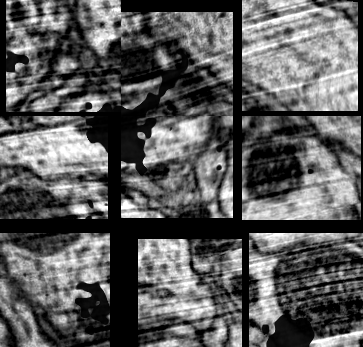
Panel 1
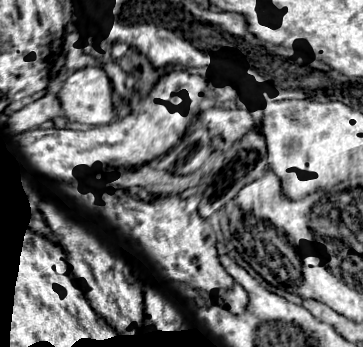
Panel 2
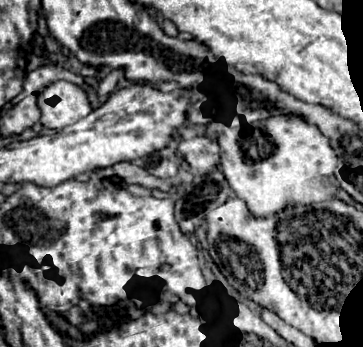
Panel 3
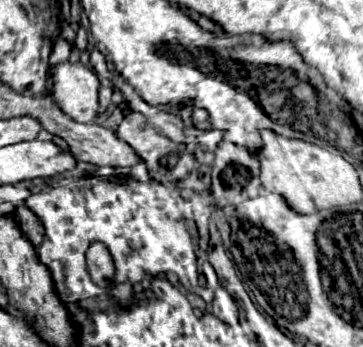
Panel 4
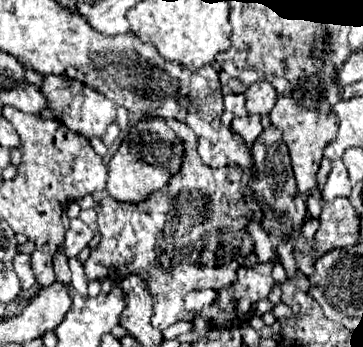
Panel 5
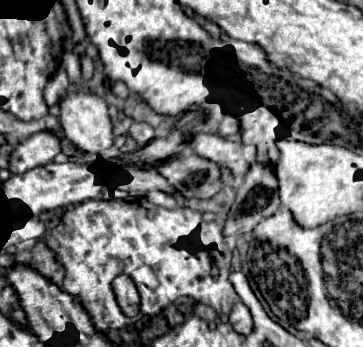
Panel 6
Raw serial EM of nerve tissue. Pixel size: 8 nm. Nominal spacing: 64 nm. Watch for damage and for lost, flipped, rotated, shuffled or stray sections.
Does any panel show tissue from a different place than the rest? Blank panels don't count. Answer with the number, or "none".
5

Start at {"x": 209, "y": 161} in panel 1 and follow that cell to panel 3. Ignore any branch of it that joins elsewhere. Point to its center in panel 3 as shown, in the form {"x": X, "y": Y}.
{"x": 201, "y": 152}

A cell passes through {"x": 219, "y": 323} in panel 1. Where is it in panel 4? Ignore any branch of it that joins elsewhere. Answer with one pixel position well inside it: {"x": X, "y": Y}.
{"x": 224, "y": 308}

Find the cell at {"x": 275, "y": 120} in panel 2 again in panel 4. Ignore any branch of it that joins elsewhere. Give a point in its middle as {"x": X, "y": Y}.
{"x": 308, "y": 177}

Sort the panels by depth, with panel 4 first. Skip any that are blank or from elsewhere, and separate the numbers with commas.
4, 6, 2, 3, 1

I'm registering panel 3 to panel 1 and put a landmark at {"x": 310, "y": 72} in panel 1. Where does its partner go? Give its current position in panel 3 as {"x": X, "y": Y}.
{"x": 290, "y": 53}

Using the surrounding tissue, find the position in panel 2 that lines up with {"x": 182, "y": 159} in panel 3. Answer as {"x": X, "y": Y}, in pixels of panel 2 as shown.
{"x": 218, "y": 135}

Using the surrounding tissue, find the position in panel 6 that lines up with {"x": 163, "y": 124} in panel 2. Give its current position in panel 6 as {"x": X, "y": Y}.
{"x": 169, "y": 149}

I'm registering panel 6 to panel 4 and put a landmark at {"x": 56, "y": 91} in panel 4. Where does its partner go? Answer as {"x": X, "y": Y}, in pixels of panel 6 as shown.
{"x": 62, "y": 115}

